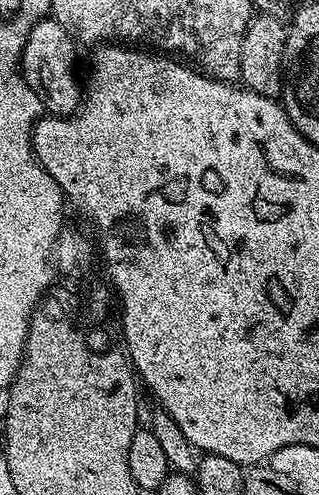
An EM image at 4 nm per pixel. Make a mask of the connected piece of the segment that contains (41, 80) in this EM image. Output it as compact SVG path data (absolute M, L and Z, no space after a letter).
M44 19L31 28L21 58L23 78L31 85L43 102L44 110L57 117L69 117L79 110L84 90L81 77L75 74L76 42L53 19Z

